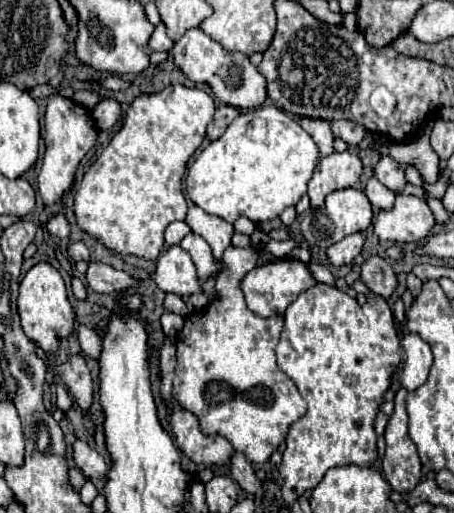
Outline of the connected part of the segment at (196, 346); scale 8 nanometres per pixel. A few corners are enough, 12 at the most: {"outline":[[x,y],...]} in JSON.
{"outline":[[228,247],[178,339],[174,399],[250,463],[306,413],[282,317],[246,307],[256,249]]}

